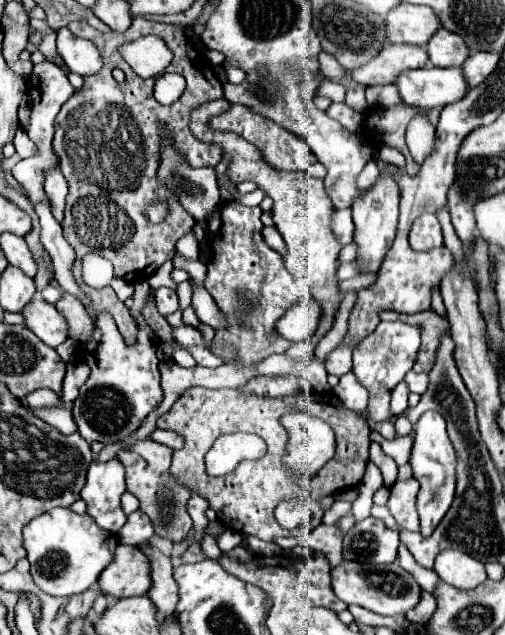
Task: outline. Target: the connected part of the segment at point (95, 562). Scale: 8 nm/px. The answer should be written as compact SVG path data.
M57 507L35 517L23 527L23 547L31 563L31 577L35 585L49 595L69 597L95 585L99 573L113 559L117 535L99 529L87 513L77 515L69 509Z

